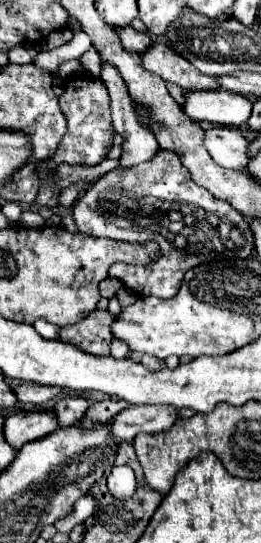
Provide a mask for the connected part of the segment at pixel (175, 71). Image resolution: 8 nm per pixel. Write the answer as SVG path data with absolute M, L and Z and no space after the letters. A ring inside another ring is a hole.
M154 42L144 52L142 64L152 74L160 76L166 82L174 82L184 90L216 90L218 88L216 78L210 78L194 70L194 66L186 62L186 58L182 58L180 54L174 54L174 50L170 50L170 46L164 42Z

